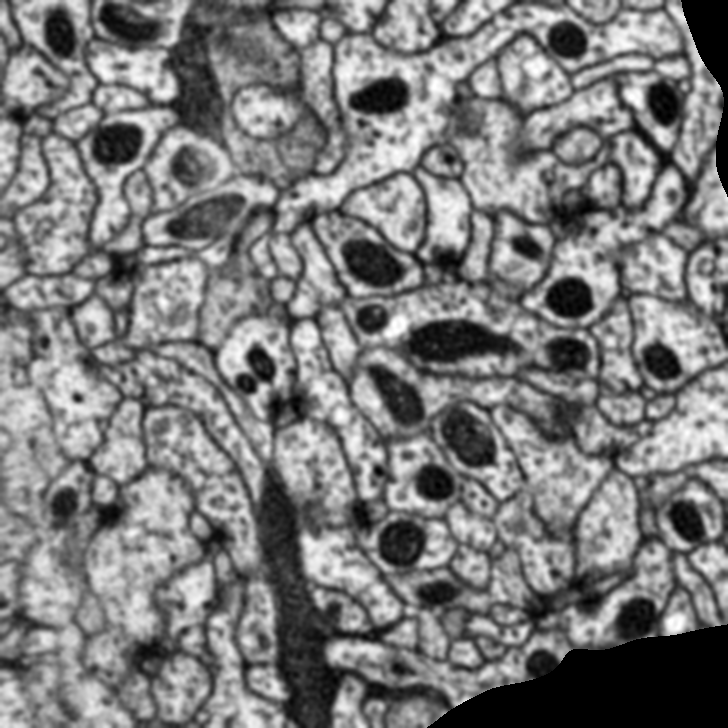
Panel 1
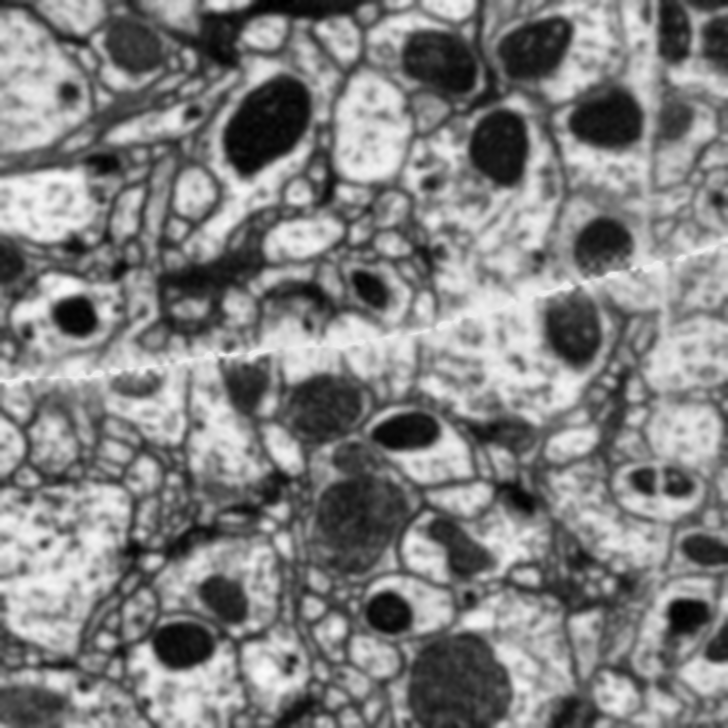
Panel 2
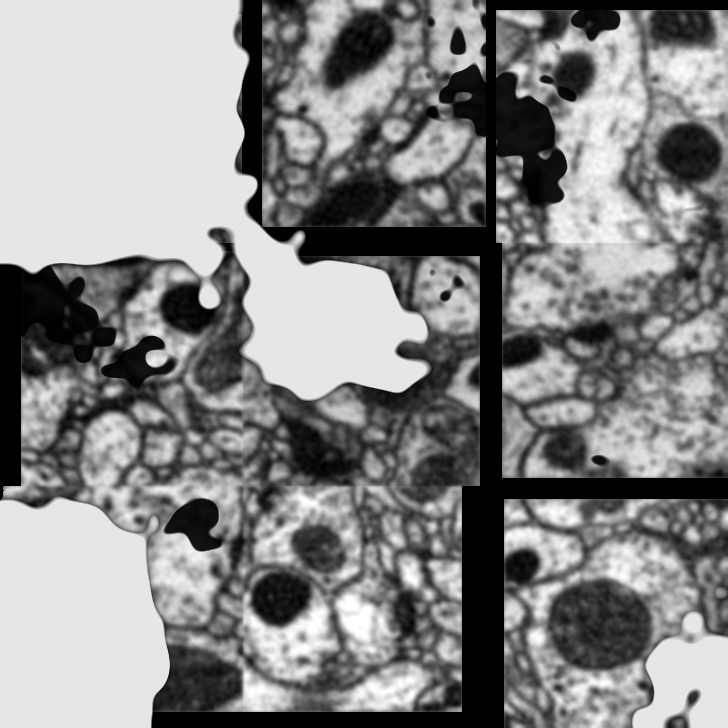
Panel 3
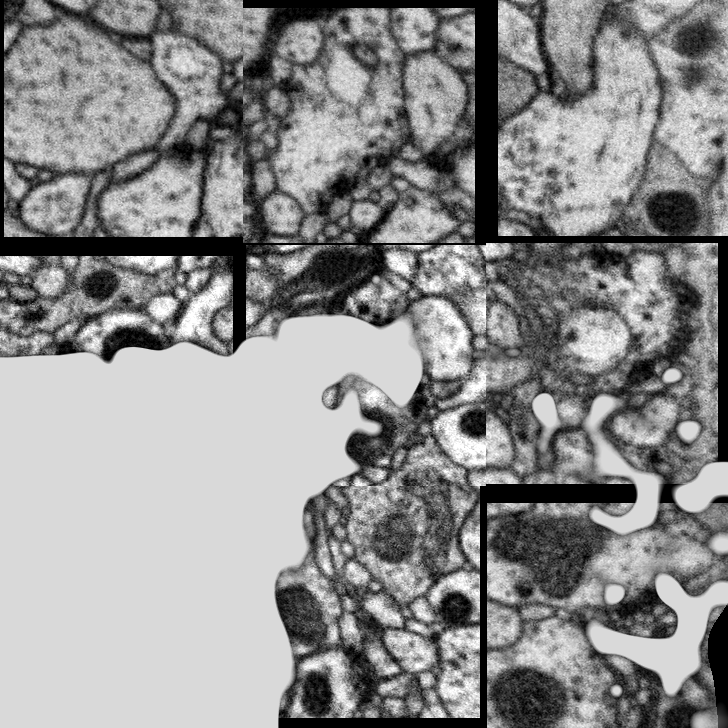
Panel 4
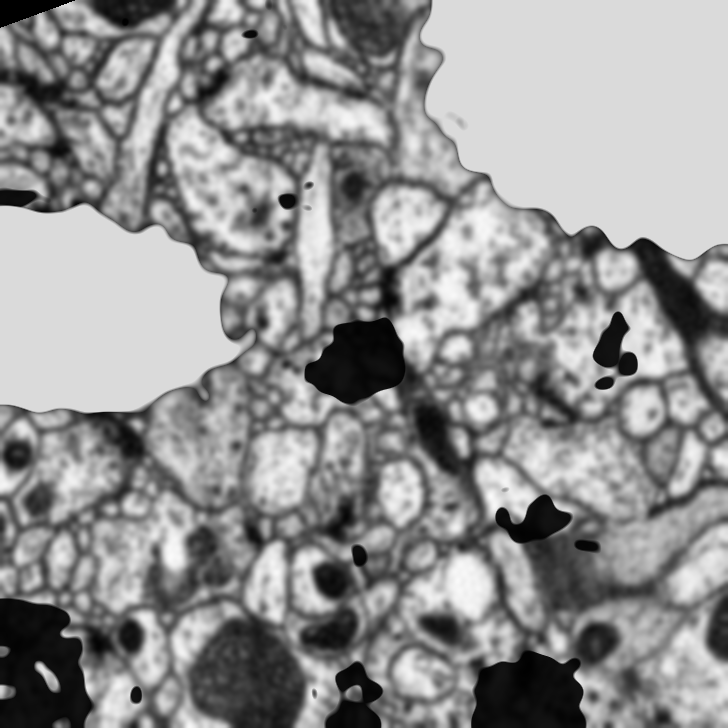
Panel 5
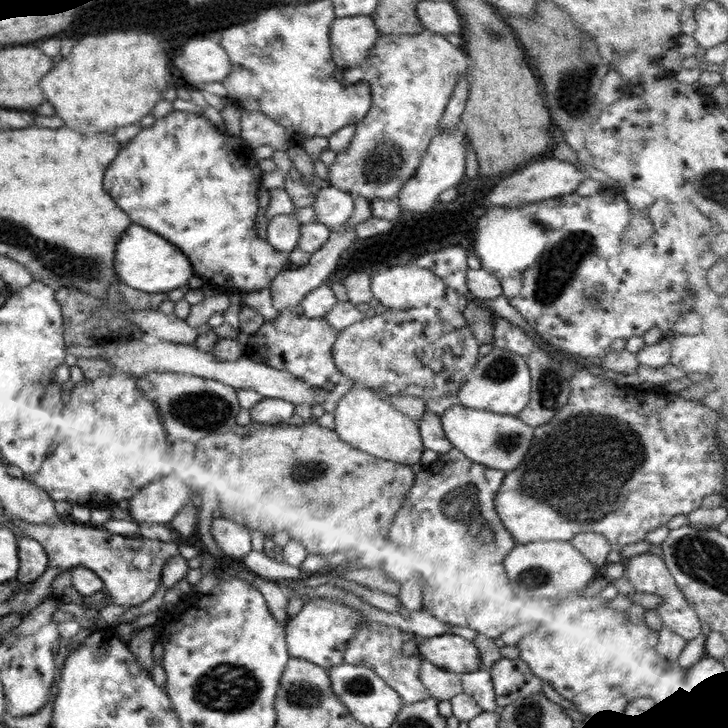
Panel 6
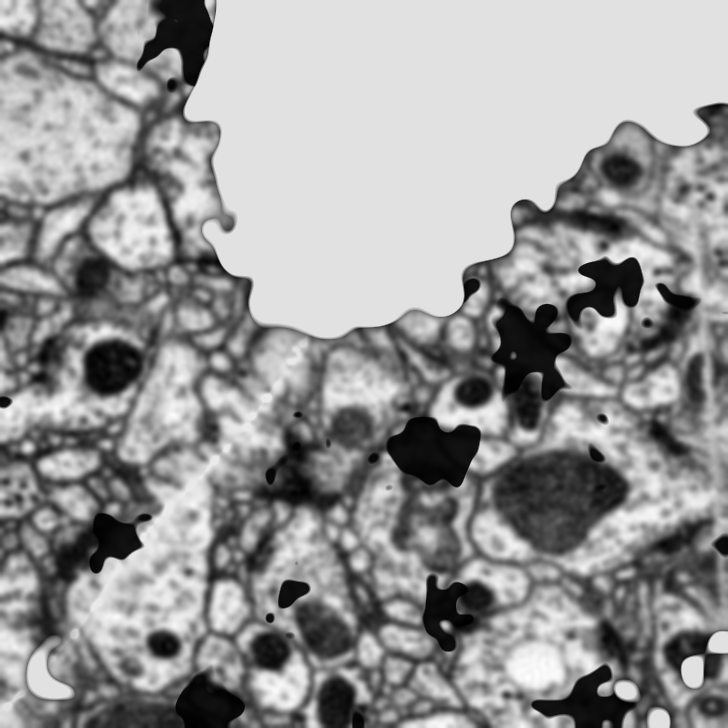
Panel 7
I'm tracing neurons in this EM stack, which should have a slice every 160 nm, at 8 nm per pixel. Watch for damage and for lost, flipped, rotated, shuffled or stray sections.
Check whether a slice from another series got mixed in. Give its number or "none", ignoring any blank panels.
1

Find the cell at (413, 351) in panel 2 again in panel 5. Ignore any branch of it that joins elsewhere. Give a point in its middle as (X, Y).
(399, 487)

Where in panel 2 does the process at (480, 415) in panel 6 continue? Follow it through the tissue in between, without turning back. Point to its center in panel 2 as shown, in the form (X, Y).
(468, 500)

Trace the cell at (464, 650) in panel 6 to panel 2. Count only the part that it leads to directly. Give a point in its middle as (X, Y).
(379, 660)

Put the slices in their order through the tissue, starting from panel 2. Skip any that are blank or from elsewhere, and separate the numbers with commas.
2, 3, 4, 7, 5, 6

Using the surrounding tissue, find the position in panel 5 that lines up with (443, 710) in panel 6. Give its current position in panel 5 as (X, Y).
(0, 547)

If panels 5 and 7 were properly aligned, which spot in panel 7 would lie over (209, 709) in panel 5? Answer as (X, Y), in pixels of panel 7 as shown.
(575, 540)

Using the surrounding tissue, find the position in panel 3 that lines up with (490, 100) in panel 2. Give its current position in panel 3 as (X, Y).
(561, 30)

